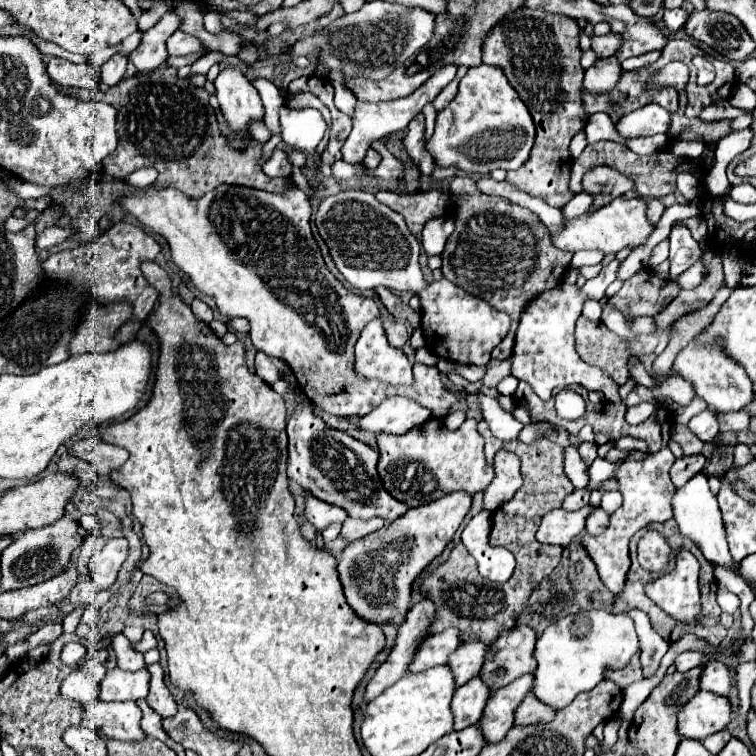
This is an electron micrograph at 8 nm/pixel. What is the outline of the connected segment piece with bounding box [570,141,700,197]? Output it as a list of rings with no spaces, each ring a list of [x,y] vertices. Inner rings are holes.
[[[598,141],[588,145],[578,159],[574,159],[572,165],[572,179],[570,179],[570,187],[572,191],[580,193],[582,191],[582,177],[588,169],[596,167],[596,165],[610,165],[616,171],[620,171],[622,175],[628,175],[628,179],[632,179],[636,183],[636,191],[642,197],[664,197],[668,193],[672,193],[676,189],[676,175],[678,173],[690,173],[692,169],[696,169],[700,165],[700,161],[690,161],[690,159],[678,159],[668,151],[658,151],[656,155],[648,155],[648,157],[640,157],[632,151],[628,151],[622,143],[612,143],[612,141]]]

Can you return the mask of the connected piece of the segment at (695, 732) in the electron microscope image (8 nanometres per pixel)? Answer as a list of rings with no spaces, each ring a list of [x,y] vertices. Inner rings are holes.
[[[698,691],[678,711],[678,735],[704,741],[708,735],[724,729],[730,721],[730,703],[726,697]]]

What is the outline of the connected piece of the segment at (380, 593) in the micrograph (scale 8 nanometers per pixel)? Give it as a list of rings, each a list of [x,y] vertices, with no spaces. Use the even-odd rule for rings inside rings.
[[[454,491],[428,505],[408,509],[406,515],[388,527],[382,527],[364,539],[352,541],[344,549],[338,563],[338,573],[348,605],[370,623],[400,625],[400,619],[404,619],[408,611],[412,581],[452,541],[452,535],[468,515],[470,507],[472,495],[466,491]]]

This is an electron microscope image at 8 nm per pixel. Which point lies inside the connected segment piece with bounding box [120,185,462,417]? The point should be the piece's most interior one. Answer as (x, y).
(253, 251)

